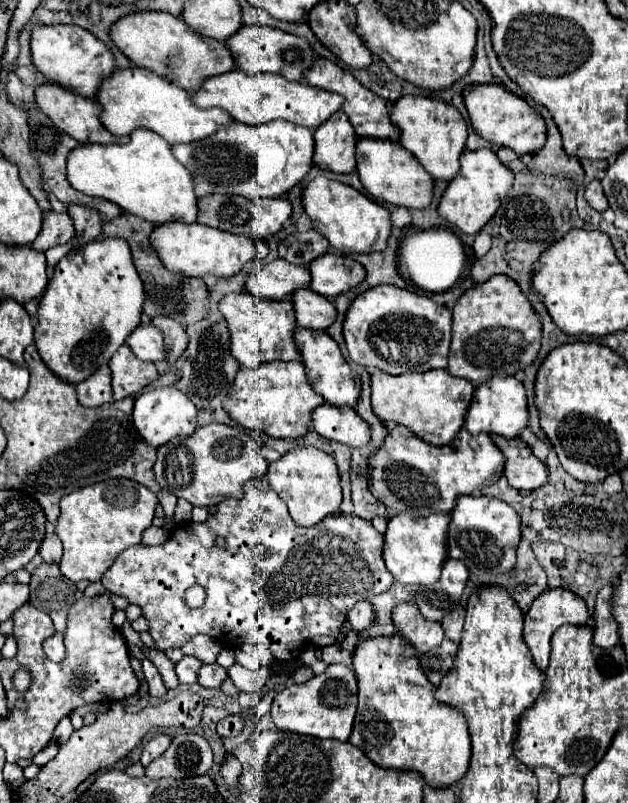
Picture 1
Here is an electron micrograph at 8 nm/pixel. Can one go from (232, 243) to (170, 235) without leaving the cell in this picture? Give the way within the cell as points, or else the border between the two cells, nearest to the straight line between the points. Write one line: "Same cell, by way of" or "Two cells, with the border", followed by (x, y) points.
Same cell, by way of (189, 244), (170, 236)

